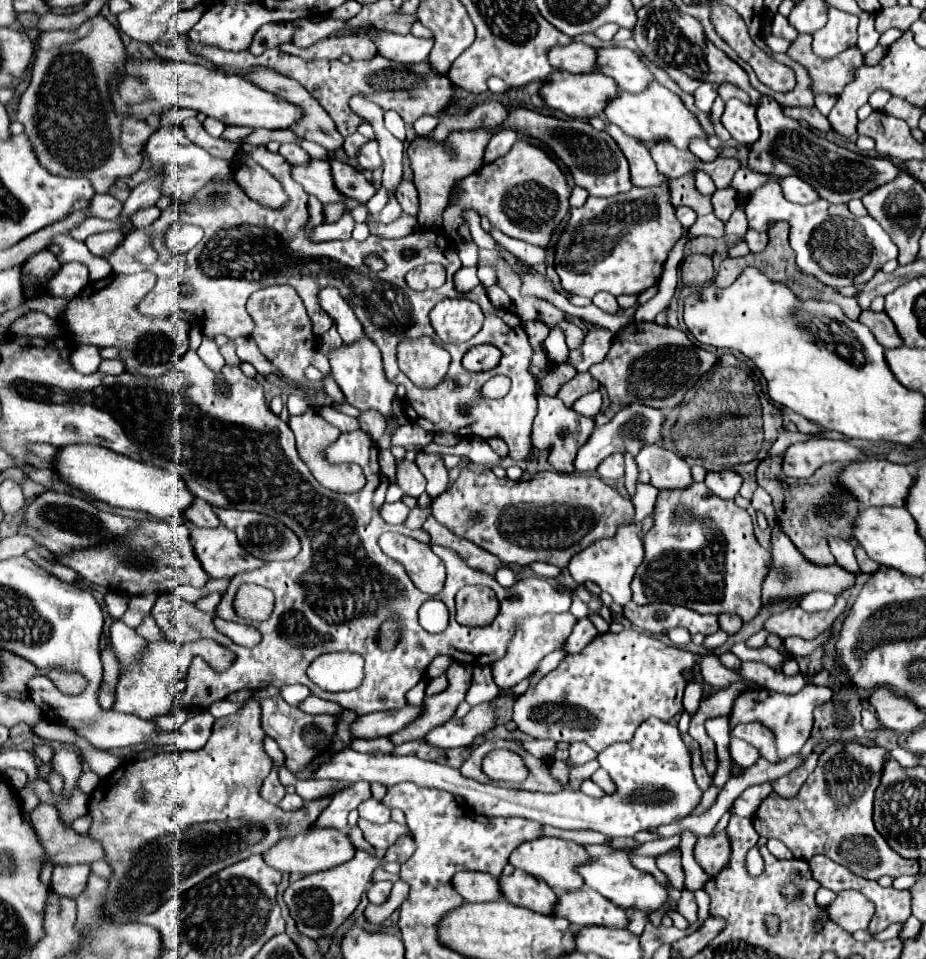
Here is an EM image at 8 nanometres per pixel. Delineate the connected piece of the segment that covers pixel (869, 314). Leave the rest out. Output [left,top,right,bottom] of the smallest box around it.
[859,310,901,348]

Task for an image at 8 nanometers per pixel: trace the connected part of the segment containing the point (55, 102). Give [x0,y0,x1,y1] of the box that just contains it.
[17,16,141,194]

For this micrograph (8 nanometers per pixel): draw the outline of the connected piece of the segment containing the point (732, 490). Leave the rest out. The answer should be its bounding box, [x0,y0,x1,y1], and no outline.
[705,470,741,500]

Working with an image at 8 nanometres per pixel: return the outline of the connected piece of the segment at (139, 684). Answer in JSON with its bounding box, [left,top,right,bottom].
[113,640,235,720]

